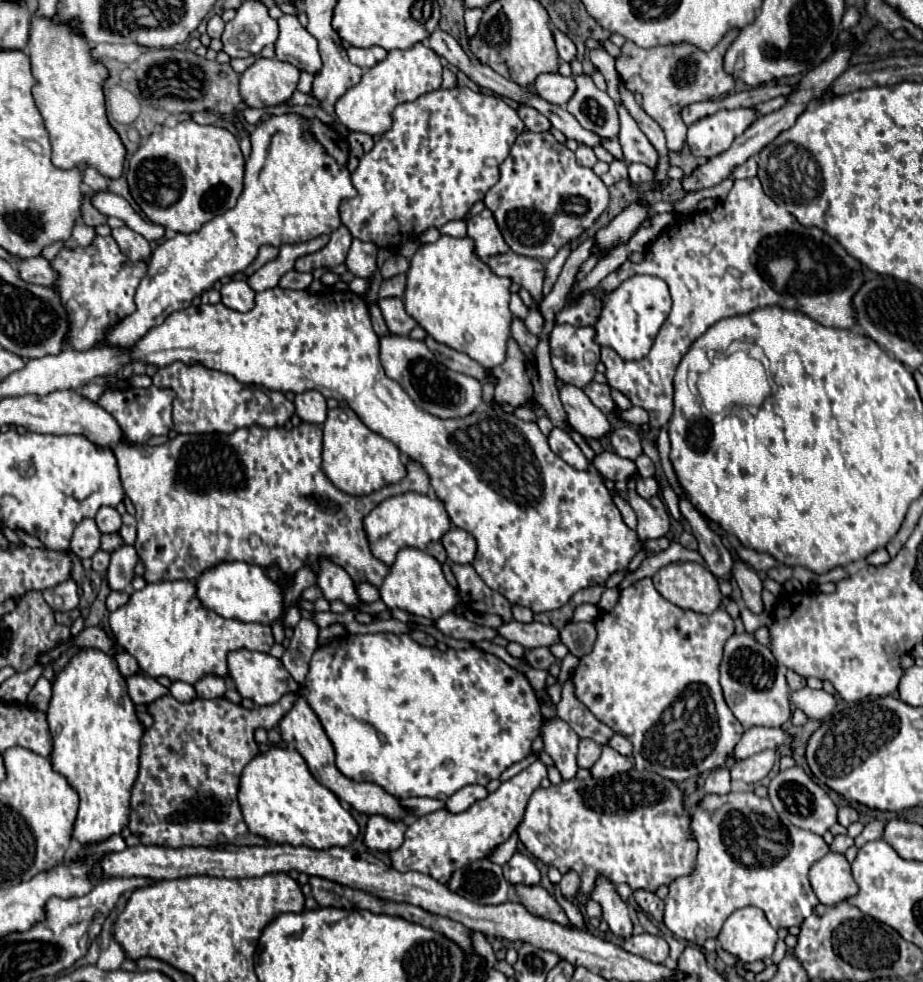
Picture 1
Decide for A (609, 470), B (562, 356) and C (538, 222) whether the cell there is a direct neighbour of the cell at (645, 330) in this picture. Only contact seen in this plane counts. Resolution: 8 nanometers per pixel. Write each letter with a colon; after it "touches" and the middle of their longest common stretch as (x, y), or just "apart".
A: apart
B: touches (595, 337)
C: apart

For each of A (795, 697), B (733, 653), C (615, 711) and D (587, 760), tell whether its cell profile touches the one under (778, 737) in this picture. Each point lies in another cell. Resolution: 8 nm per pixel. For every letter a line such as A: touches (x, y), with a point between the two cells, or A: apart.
A: apart
B: touches (763, 726)
C: touches (734, 746)
D: apart

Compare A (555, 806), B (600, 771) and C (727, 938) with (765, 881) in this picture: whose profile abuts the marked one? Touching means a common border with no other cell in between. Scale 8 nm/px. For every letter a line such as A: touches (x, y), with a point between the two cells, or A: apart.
A: touches (696, 851)
B: apart
C: touches (747, 906)

